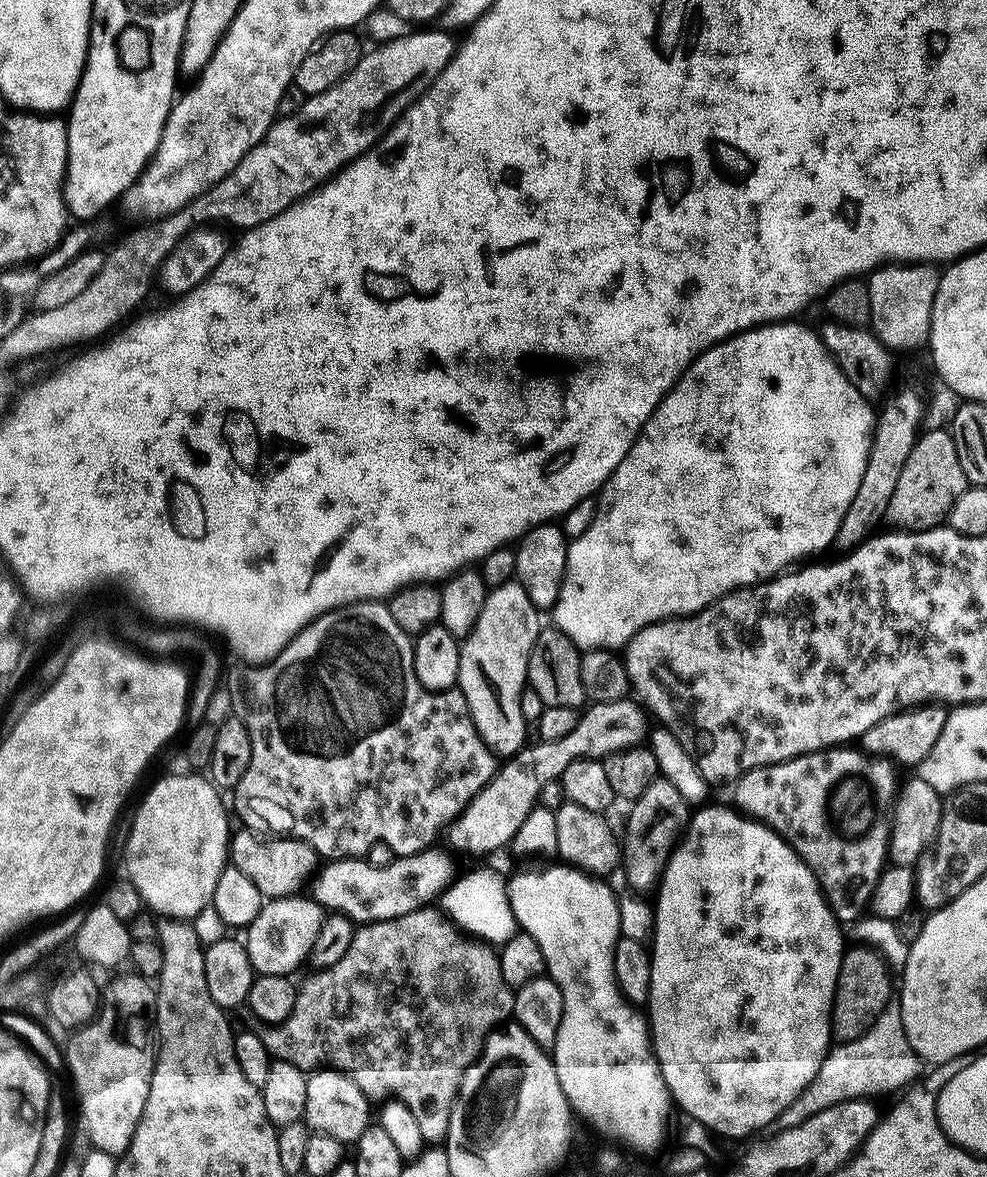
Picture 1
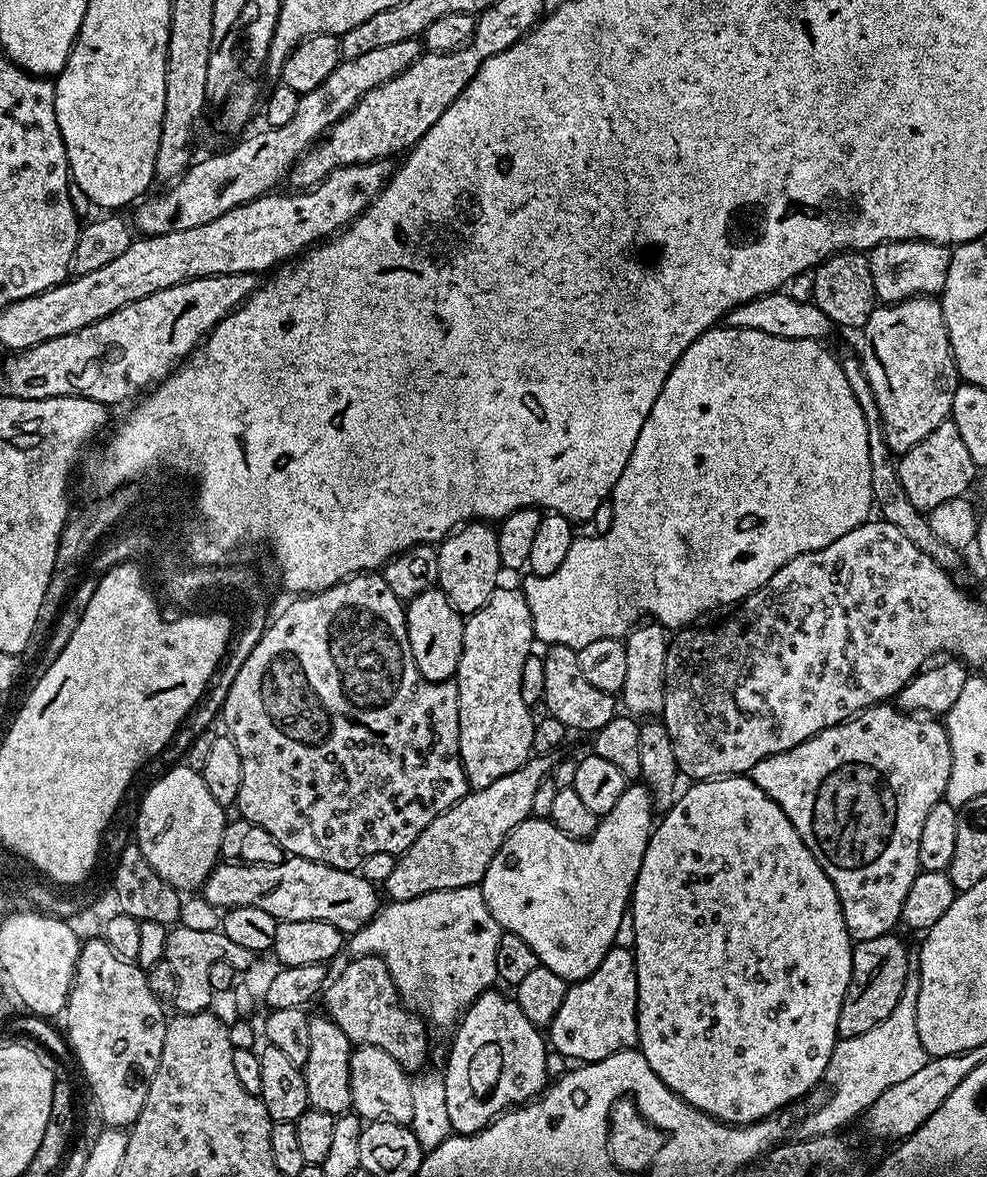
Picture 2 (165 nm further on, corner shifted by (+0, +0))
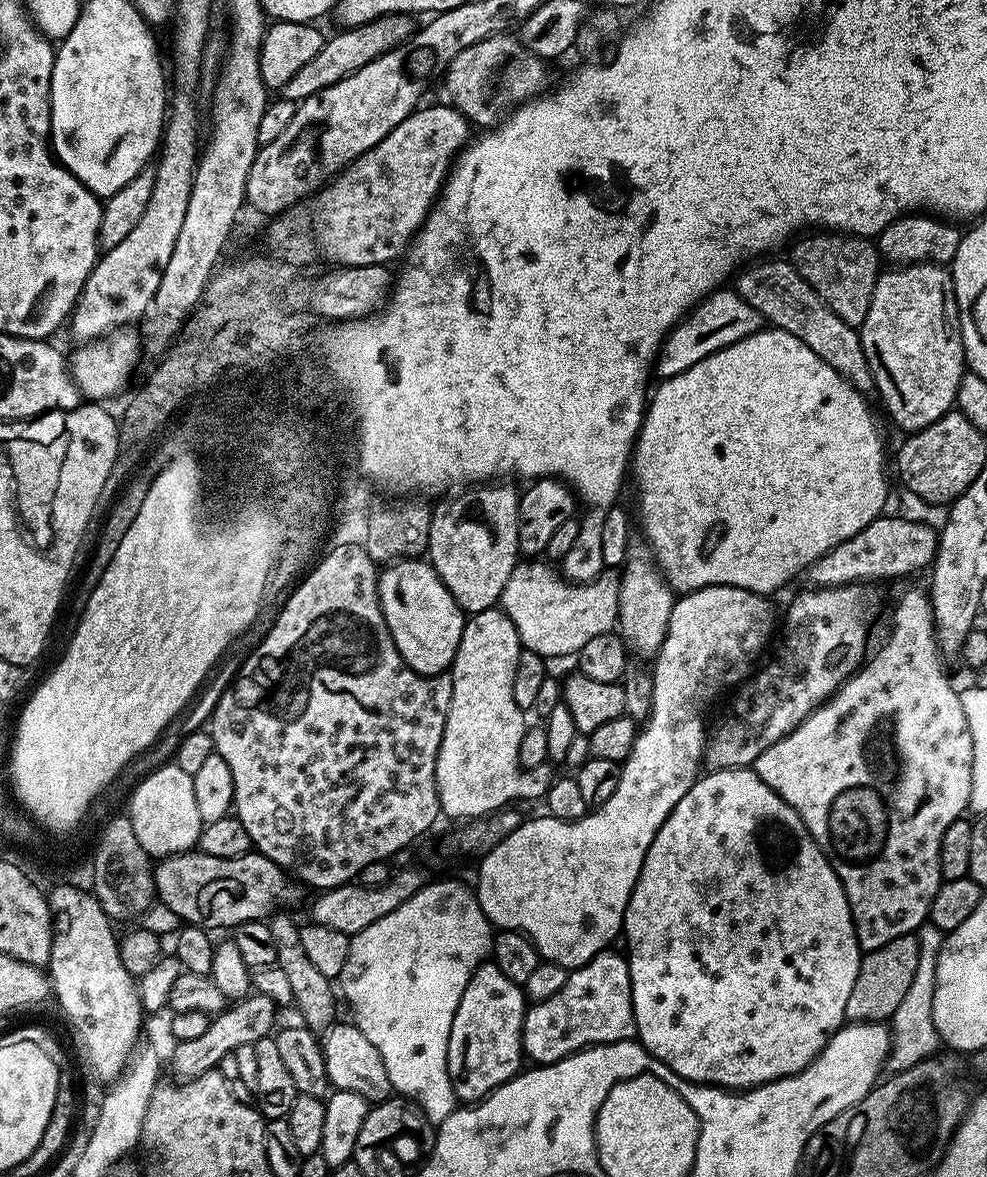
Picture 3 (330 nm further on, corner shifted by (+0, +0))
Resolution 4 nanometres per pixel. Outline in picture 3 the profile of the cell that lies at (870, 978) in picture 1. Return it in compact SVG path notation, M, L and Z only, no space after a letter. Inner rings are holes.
M915 935L894 938L894 942L886 942L873 952L863 953L858 970L858 978L854 978L854 990L850 990L850 999L846 1002L846 1017L852 1022L888 1022L894 1010L906 998L906 990L910 990L910 982L914 982L914 970L918 970L919 939Z

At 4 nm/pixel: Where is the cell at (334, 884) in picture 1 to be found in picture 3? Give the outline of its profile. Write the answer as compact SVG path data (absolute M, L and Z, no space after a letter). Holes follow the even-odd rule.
M199 850L181 852L178 856L163 857L153 867L152 877L156 883L159 903L170 906L170 910L174 910L174 914L180 917L185 925L199 924L205 930L213 930L212 928L234 930L239 924L271 917L277 907L275 904L288 892L289 880L284 869L255 850L234 858L205 856Z

